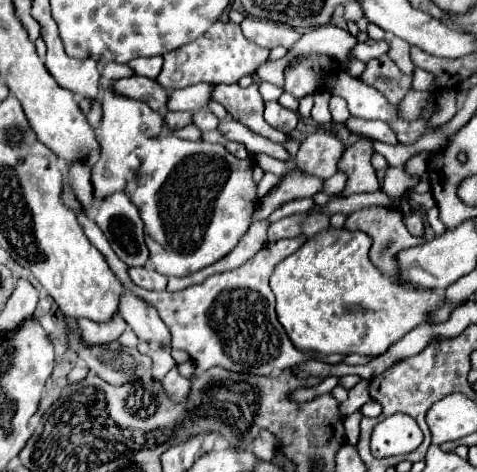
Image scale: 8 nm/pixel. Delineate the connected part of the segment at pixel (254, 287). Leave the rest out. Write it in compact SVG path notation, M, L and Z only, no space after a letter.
M61 161L61 171L63 171L63 201L79 215L77 219L85 227L87 239L105 255L105 261L113 269L113 273L121 279L125 287L129 287L133 293L137 293L141 299L157 307L159 317L163 323L169 327L171 333L171 347L173 349L183 349L191 355L193 363L201 369L207 371L209 367L223 367L229 371L239 371L239 373L251 373L251 375L271 375L273 371L281 371L287 367L293 367L301 361L309 361L311 353L299 351L291 339L287 337L285 329L277 321L275 315L275 297L269 287L269 277L273 267L295 253L307 239L305 237L293 237L293 239L279 239L275 243L267 243L255 257L251 257L245 265L211 275L199 285L191 285L183 291L169 293L169 291L145 291L137 285L127 275L127 265L117 259L117 255L111 251L109 241L105 239L103 231L93 223L91 217L81 213L81 205L75 201L69 189L69 173L67 173L67 163Z

